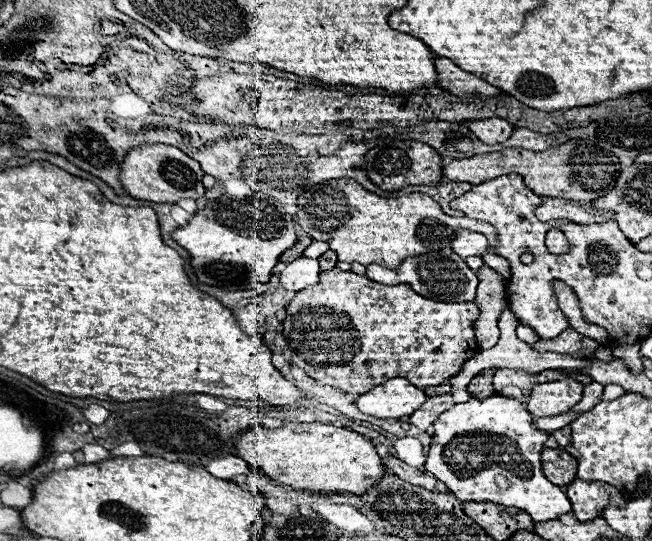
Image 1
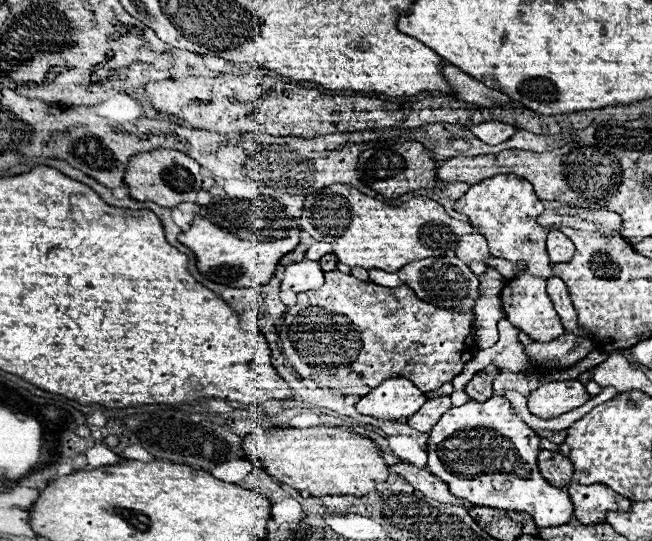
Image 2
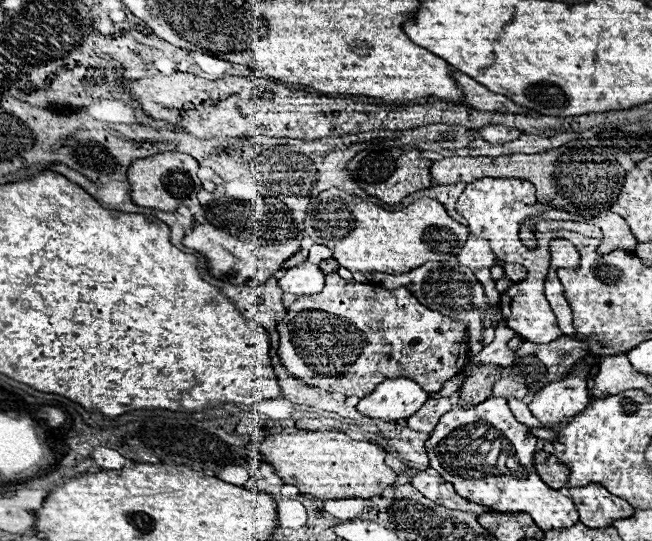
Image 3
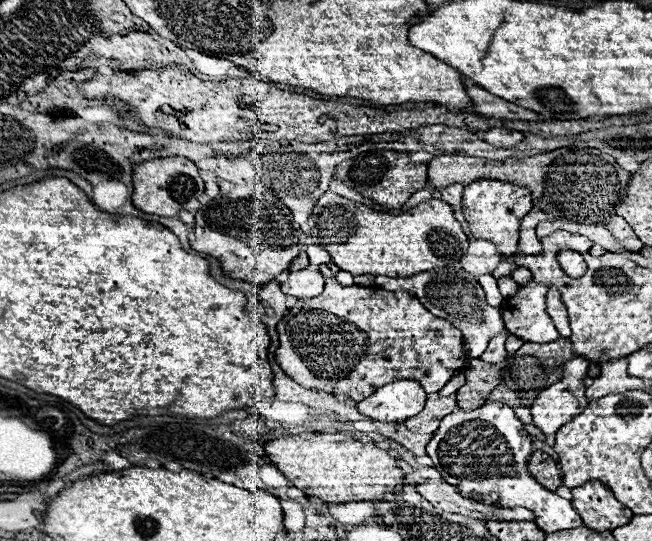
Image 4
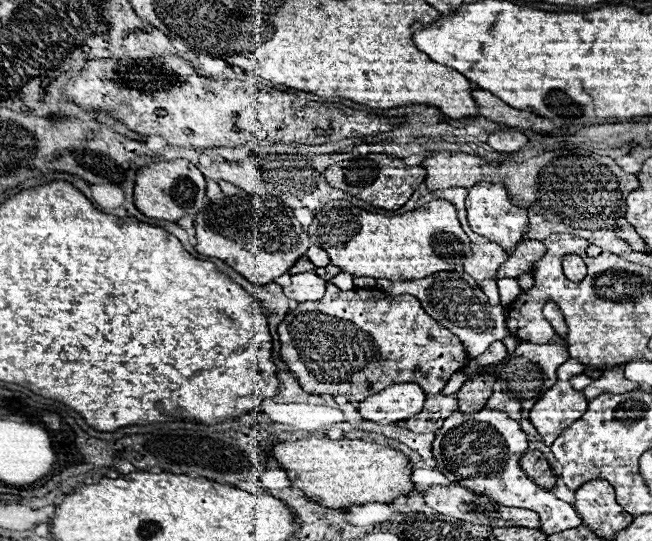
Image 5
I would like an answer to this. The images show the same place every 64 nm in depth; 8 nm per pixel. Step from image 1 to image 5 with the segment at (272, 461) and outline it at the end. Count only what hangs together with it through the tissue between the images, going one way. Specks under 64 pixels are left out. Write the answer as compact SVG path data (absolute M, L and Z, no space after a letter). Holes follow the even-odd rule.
M310 436L294 442L280 442L274 446L274 456L288 472L292 486L300 488L310 500L332 510L344 510L358 504L392 504L396 498L414 490L408 456L402 452L382 448L364 440L330 440L326 436Z

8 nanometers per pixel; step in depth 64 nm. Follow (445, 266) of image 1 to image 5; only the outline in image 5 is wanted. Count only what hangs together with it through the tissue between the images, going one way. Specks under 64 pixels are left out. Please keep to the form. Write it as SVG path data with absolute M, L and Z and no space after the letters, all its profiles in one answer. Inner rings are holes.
M462 268L452 270L452 272L436 272L434 276L422 278L422 280L402 280L402 282L390 282L390 280L378 280L376 288L384 290L390 296L400 296L400 294L410 294L420 300L422 308L444 328L448 328L452 334L456 334L468 356L476 358L486 348L496 342L512 336L506 326L506 310L502 306L490 306L486 294L480 290L476 280L468 276Z

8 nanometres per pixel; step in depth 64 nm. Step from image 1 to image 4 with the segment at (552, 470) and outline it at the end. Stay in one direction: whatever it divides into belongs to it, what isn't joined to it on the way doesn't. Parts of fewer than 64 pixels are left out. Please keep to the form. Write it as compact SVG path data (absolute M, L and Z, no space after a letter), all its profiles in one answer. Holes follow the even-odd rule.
M536 450L534 456L530 454L528 472L548 490L556 490L562 484L562 476L560 476L558 466L554 464L554 460L548 454L544 454L540 450Z

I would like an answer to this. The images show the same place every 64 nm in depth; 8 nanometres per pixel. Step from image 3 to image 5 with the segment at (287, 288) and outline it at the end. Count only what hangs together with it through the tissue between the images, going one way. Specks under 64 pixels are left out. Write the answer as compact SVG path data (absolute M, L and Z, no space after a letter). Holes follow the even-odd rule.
M302 272L292 276L292 284L284 288L284 294L290 300L296 302L308 302L308 300L322 300L326 290L326 280L322 280L316 272Z

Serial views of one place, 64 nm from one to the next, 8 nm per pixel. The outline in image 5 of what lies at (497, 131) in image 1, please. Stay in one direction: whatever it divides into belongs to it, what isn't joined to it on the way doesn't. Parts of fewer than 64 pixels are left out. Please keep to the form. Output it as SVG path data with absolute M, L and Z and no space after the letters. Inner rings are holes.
M510 128L506 132L498 130L492 136L488 136L488 144L496 152L508 152L508 154L512 154L512 152L518 152L518 148L526 146L528 144L528 138L522 132L518 132L516 128Z

